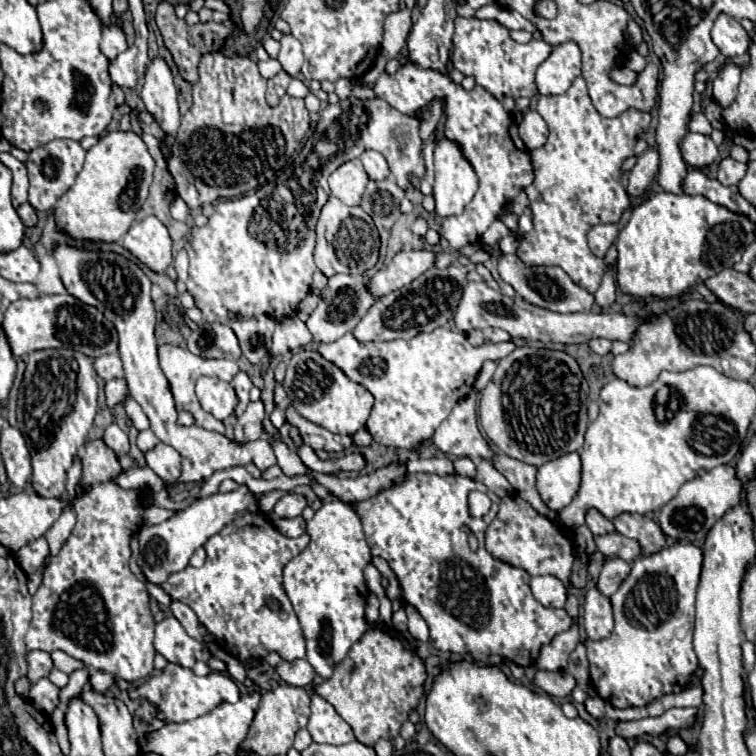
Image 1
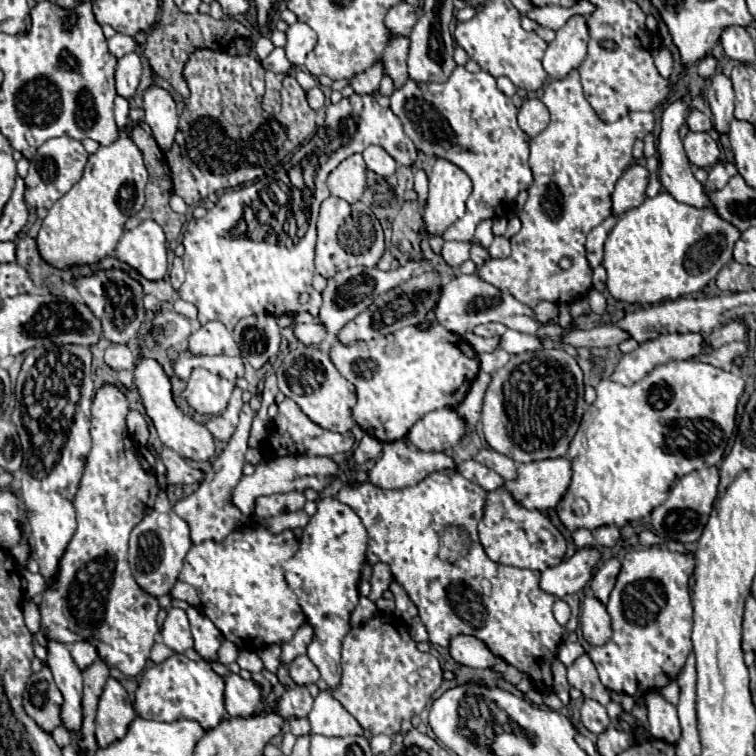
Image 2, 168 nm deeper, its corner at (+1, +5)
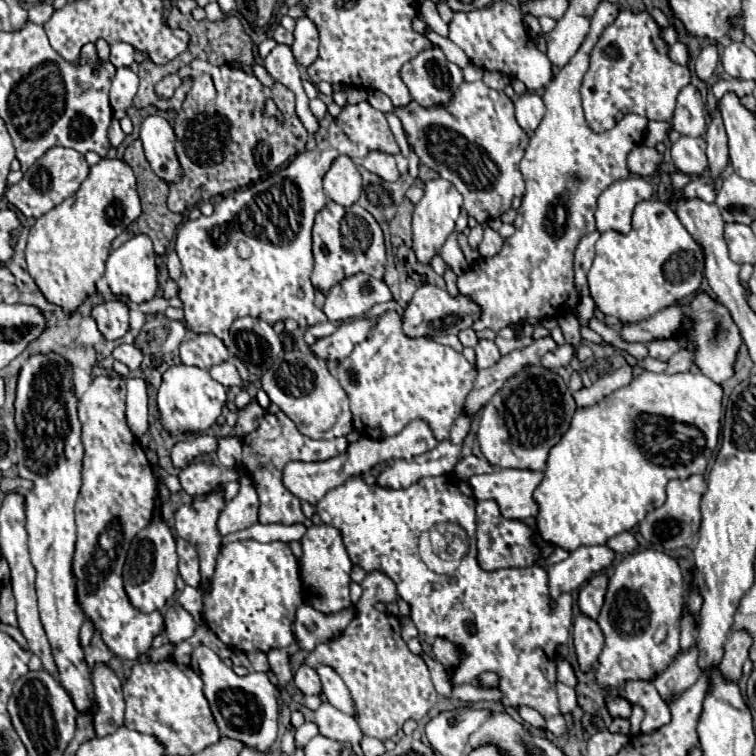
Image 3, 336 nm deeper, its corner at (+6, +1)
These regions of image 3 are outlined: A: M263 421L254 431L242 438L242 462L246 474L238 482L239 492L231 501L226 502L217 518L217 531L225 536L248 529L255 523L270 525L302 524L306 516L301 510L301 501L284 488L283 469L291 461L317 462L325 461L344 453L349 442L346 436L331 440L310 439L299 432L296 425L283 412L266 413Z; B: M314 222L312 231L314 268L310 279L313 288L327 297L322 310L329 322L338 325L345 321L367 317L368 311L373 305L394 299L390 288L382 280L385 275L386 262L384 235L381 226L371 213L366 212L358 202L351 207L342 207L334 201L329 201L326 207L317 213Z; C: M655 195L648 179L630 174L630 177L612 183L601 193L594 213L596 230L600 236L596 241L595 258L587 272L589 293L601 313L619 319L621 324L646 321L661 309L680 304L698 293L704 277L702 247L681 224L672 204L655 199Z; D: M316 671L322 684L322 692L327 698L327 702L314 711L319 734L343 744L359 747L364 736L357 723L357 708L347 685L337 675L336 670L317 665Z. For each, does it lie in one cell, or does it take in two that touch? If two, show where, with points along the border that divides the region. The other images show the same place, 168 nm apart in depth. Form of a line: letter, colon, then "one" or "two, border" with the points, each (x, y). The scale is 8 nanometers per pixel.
A: two, border (247, 473), (257, 495), (258, 521)
B: two, border (381, 279), (367, 272), (360, 271), (337, 282), (326, 295)
C: two, border (654, 198), (642, 200), (632, 210), (631, 226), (626, 234), (612, 230), (600, 234)
D: two, border (327, 702), (330, 702), (342, 712), (347, 712), (355, 717)

